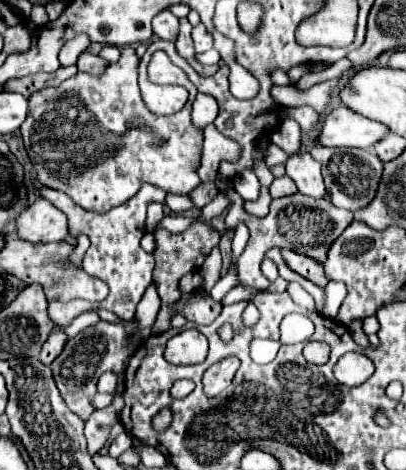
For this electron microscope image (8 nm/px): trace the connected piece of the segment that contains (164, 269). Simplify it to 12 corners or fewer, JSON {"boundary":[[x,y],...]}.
{"boundary":[[193,222],[181,234],[155,232],[161,308],[153,334],[183,314],[211,324],[221,304],[179,290],[219,242],[217,228]]}

